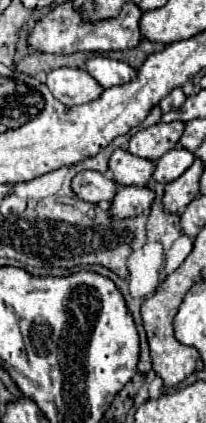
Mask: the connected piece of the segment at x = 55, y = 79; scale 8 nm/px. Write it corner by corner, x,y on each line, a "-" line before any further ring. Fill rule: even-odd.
54,68
46,74
44,84
64,106
84,104
96,100
102,94
102,86
86,70

